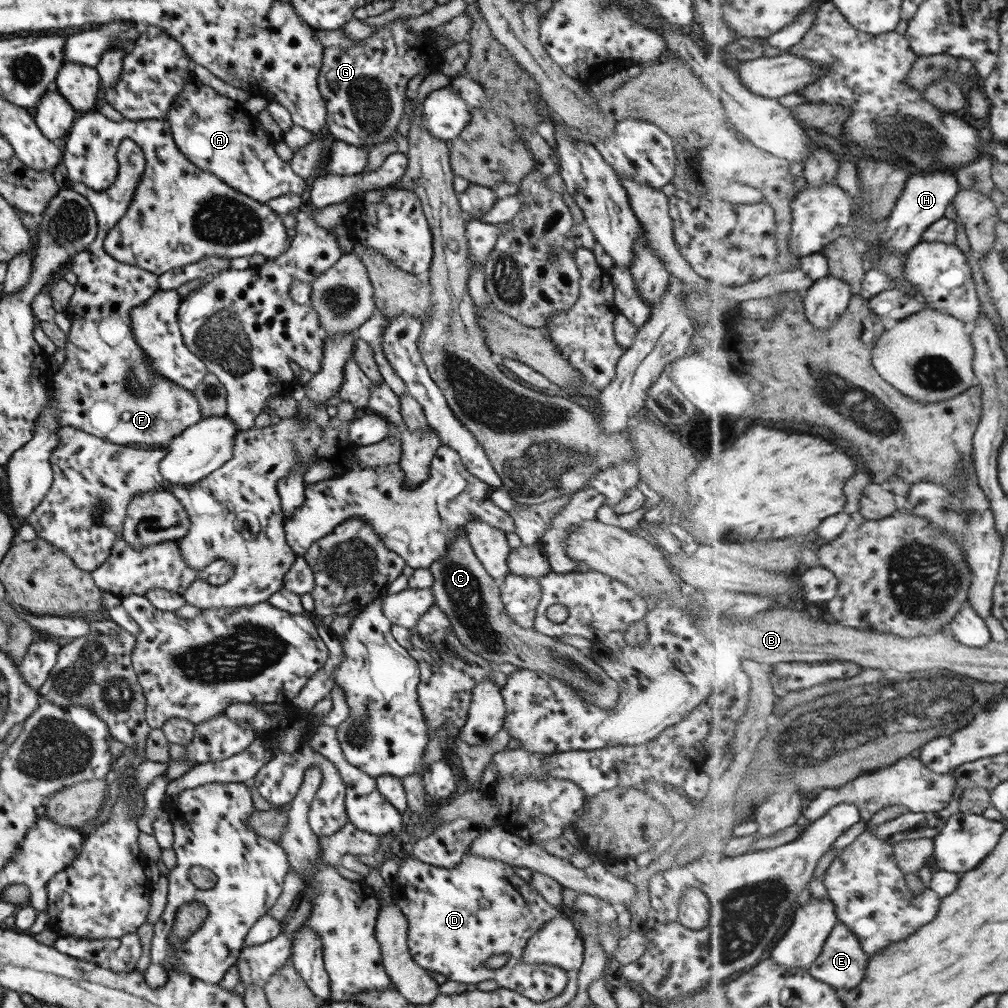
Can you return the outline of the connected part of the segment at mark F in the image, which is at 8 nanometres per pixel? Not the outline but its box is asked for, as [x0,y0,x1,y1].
[49,139,201,448]

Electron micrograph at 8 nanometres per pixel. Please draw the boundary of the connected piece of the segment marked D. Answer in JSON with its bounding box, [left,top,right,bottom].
[390,852,567,1002]

